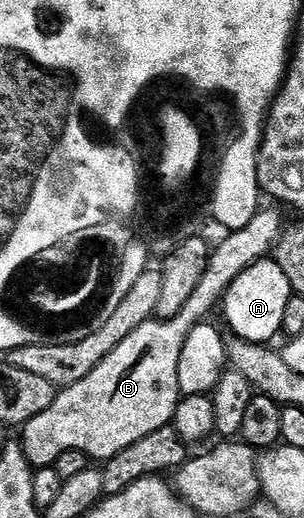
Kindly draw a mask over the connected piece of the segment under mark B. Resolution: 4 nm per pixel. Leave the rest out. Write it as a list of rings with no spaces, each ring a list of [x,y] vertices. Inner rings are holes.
[[[260,208],[252,221],[244,229],[237,229],[226,234],[227,238],[218,246],[214,246],[211,254],[211,261],[207,264],[207,272],[203,274],[201,283],[197,283],[197,291],[193,291],[193,299],[181,307],[181,311],[175,317],[166,319],[152,319],[141,323],[85,379],[77,383],[60,388],[55,395],[55,401],[41,415],[29,419],[26,425],[22,426],[21,444],[27,462],[32,467],[51,467],[65,451],[81,451],[89,459],[95,457],[99,463],[106,463],[113,455],[125,451],[125,447],[133,447],[137,439],[145,439],[145,435],[153,435],[161,427],[172,424],[175,419],[175,412],[179,406],[181,396],[178,385],[178,364],[181,360],[181,351],[185,346],[186,337],[193,331],[195,325],[206,322],[211,312],[216,312],[217,306],[222,302],[223,296],[227,293],[227,288],[241,275],[243,271],[253,263],[264,260],[274,250],[275,242],[279,240],[285,222],[279,218],[279,213],[275,209]]]

